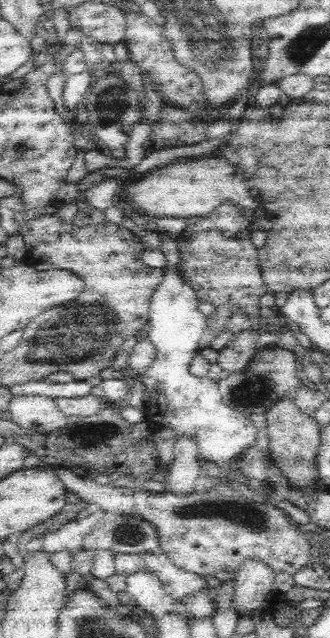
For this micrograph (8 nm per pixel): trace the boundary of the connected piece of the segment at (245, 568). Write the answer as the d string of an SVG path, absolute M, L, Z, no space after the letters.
M246 558L237 566L233 576L235 593L232 607L242 616L262 613L276 573L268 563L256 558Z

